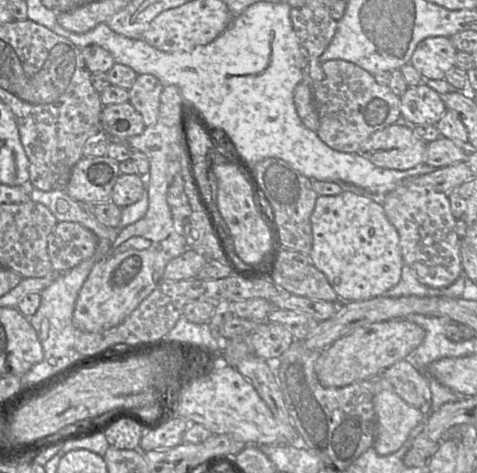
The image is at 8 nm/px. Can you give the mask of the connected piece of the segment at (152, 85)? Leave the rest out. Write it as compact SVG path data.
M151 74L138 75L128 90L129 103L142 116L145 127L154 125L158 119L160 95L164 86Z

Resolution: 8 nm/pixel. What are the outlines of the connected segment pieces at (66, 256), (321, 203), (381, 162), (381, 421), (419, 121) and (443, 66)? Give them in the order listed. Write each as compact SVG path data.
M57 222L48 238L48 254L55 272L65 272L92 257L97 236L77 222Z
M343 191L337 196L318 196L311 215L313 235L310 262L321 271L337 296L344 301L364 301L382 296L401 279L404 265L399 235L388 220L380 198L368 198Z
M394 124L373 133L357 154L380 168L403 171L425 163L426 145L426 142L414 135L410 127Z
M383 390L374 397L376 435L373 447L381 456L396 452L410 431L426 420L427 415L407 404L396 393Z
M424 82L417 86L408 87L406 92L400 97L401 115L415 125L436 125L446 110L442 96Z
M429 37L416 46L410 63L422 79L440 80L455 68L457 49L450 38Z

